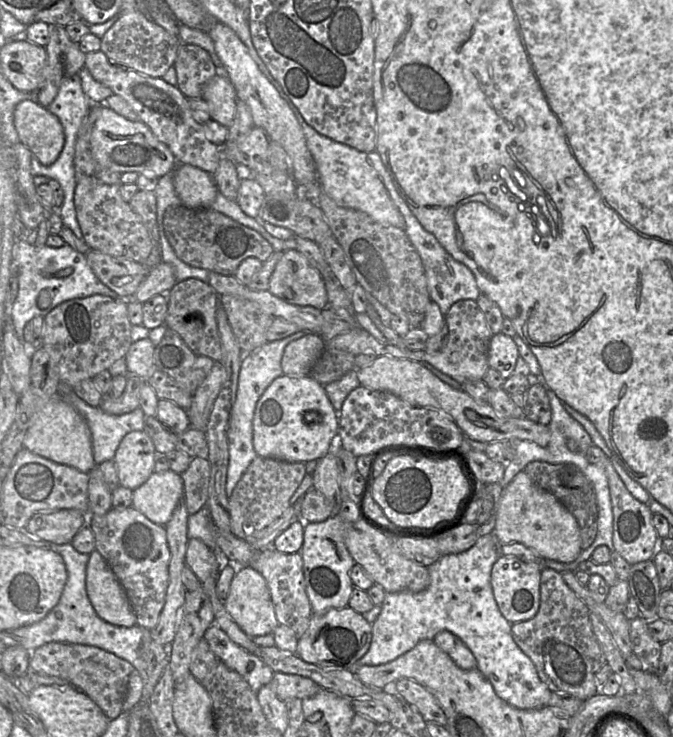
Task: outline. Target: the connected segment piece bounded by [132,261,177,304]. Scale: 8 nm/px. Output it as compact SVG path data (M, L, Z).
M161 262L148 271L132 300L144 304L158 294L167 294L177 283L173 267Z

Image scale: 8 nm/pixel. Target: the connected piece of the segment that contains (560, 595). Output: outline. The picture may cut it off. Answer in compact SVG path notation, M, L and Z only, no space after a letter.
M545 567L541 572L537 614L511 626L515 643L531 659L540 680L549 690L568 693L582 701L598 693L595 675L606 664L591 627L590 613L587 605L565 583L562 574Z

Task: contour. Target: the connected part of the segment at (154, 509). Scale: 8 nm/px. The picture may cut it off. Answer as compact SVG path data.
M171 470L154 472L140 487L133 490L132 507L157 525L165 526L184 495L182 476Z

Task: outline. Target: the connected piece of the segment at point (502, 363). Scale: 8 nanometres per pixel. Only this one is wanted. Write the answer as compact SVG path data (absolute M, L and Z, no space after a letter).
M502 332L492 335L488 351L489 367L507 379L514 372L519 350L514 340Z

